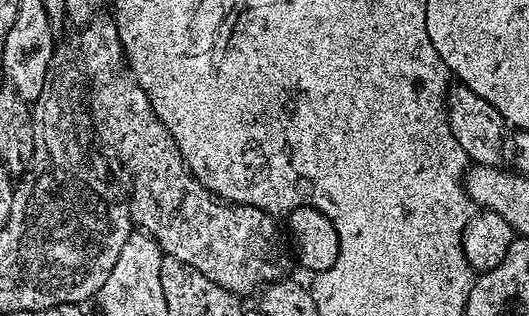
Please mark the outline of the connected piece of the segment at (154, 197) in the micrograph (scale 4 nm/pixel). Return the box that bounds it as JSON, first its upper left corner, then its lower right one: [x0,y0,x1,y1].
[83,20,291,298]

